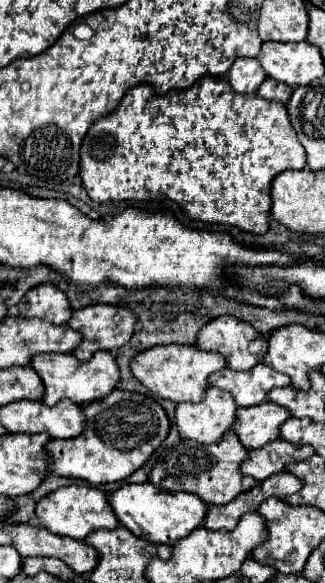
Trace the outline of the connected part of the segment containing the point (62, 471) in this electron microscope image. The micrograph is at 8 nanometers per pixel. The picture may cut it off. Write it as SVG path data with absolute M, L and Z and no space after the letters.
M114 388L104 400L82 406L82 412L86 416L84 432L70 440L50 440L48 458L54 474L86 480L94 486L128 478L150 458L170 430L168 416L156 400L120 388Z

